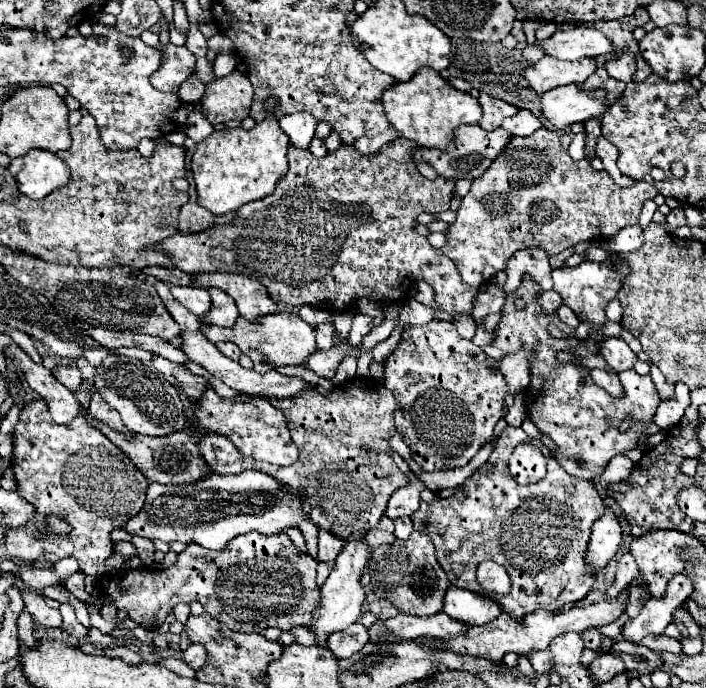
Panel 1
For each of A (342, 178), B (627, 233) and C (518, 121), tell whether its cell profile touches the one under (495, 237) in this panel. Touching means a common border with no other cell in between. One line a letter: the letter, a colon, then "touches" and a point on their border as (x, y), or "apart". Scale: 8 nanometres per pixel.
A: touches (457, 270)
B: touches (618, 231)
C: touches (528, 135)

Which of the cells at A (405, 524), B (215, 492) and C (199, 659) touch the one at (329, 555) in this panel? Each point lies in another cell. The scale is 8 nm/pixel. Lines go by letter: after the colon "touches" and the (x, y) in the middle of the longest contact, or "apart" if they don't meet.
A: apart
B: touches (317, 544)
C: apart

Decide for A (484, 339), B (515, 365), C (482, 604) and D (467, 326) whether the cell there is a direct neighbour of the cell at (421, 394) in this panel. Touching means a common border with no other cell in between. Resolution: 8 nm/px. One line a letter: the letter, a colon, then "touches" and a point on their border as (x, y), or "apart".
A: touches (475, 344)
B: touches (501, 375)
C: apart
D: touches (460, 333)

